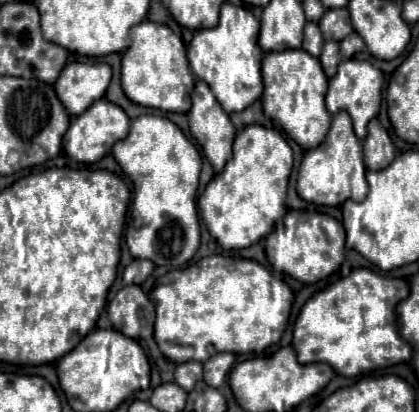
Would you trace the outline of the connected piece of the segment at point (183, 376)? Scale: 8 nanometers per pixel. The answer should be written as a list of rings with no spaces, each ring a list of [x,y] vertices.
[[[187,361],[187,363],[179,363],[175,369],[175,383],[181,385],[185,391],[191,391],[195,387],[195,383],[199,379],[203,379],[203,371],[201,371],[201,363],[199,361]]]

